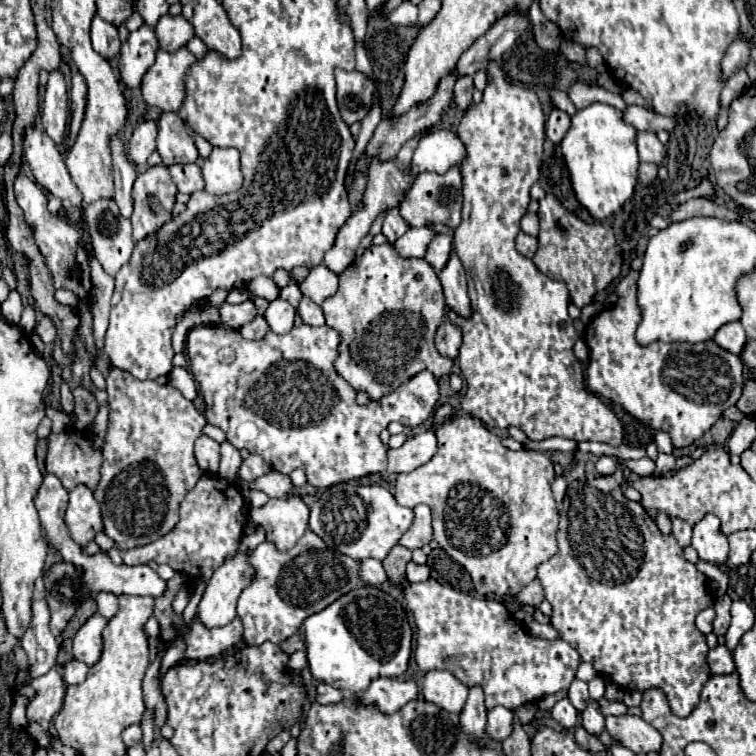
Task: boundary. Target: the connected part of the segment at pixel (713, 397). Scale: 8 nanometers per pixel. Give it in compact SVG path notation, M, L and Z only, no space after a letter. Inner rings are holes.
M630 270L624 278L614 286L614 294L618 296L616 304L602 310L586 328L584 340L590 350L590 364L586 370L586 386L590 392L608 398L614 404L620 404L634 418L652 426L654 430L666 430L672 436L674 446L690 446L698 440L712 424L722 416L726 408L736 404L742 396L744 376L742 376L742 360L740 356L726 352L714 340L690 344L690 342L652 342L648 346L640 346L636 342L638 320L642 320L642 312L638 312L638 272Z

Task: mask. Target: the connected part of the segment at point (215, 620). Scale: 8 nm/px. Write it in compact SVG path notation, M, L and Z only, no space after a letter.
M238 552L230 558L226 558L224 564L210 578L210 584L206 586L202 600L198 604L198 616L200 616L202 624L208 628L216 628L216 626L226 626L228 622L232 622L236 618L238 596L242 594L246 584L250 584L250 580L254 580L254 566L250 564L250 554Z

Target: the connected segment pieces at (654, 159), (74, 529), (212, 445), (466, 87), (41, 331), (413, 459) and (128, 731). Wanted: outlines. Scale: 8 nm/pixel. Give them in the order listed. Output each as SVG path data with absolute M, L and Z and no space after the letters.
M638 132L638 154L640 162L652 162L652 164L662 164L666 158L666 148L658 142L654 132Z
M76 486L70 492L70 504L64 520L72 540L82 548L104 528L100 504L92 496L92 490L88 490L86 486Z
M200 436L194 446L194 454L198 460L198 466L206 474L218 474L220 464L220 444L212 440L210 436Z
M472 76L458 78L454 86L454 104L460 112L466 112L466 108L472 104Z
M42 316L42 318L38 320L34 332L42 338L44 344L52 344L54 338L56 338L56 328L54 328L54 324L52 324L52 320L50 320L48 316Z
M432 430L408 438L400 448L388 448L388 474L412 472L436 454L436 436Z
M132 724L132 726L124 728L122 738L124 738L124 744L126 746L132 746L132 744L136 744L136 742L142 740L142 728L138 724Z

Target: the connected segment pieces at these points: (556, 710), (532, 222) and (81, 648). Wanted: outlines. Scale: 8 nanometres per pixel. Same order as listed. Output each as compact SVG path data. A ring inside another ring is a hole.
M568 698L556 702L552 710L550 710L550 714L552 714L552 718L554 718L556 722L560 722L564 728L572 728L572 726L576 726L576 722L578 722L578 710L572 706L572 702L570 702Z
M534 212L524 214L524 218L522 218L522 232L530 234L530 236L538 236L538 216Z
M94 614L86 620L86 624L74 636L74 658L94 666L102 654L102 630L108 620L100 614Z

